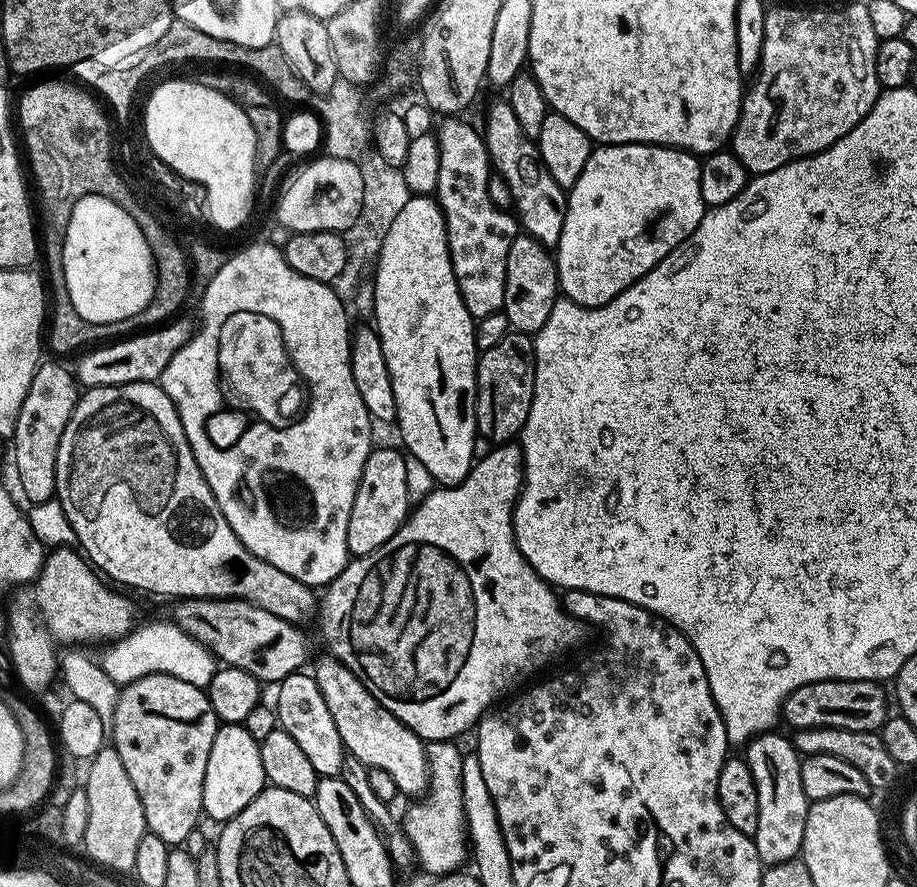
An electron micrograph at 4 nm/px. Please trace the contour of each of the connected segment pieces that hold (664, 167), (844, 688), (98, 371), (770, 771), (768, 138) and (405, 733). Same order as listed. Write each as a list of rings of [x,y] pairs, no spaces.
[[[605,144],[593,147],[578,182],[574,182],[566,199],[568,202],[566,218],[562,226],[560,243],[554,249],[556,276],[560,279],[559,291],[567,299],[578,302],[587,308],[597,308],[608,304],[615,296],[622,294],[622,290],[626,290],[634,282],[641,280],[650,270],[654,270],[654,266],[658,266],[658,262],[662,262],[662,258],[666,258],[666,254],[673,252],[678,245],[694,234],[698,222],[702,222],[706,211],[700,189],[700,160],[691,152],[683,152],[681,148],[665,148],[663,144]]]
[[[827,680],[798,686],[798,690],[785,698],[780,715],[783,723],[788,723],[792,730],[837,728],[874,732],[884,725],[890,715],[890,696],[884,693],[884,688],[883,683],[874,680]]]
[[[173,319],[151,330],[129,335],[123,340],[113,340],[111,344],[102,344],[85,351],[77,364],[74,364],[74,375],[85,389],[102,386],[118,386],[139,380],[159,381],[161,374],[170,366],[170,358],[186,346],[192,337],[194,324],[188,320]]]
[[[776,730],[761,732],[746,745],[746,763],[758,790],[756,853],[764,866],[795,860],[801,855],[810,803],[806,790],[802,790],[802,757],[791,739],[778,733]]]
[[[864,2],[844,4],[841,8],[795,8],[792,4],[780,4],[777,8],[774,6],[768,8],[766,38],[762,38],[760,67],[756,69],[754,79],[751,81],[751,83],[753,82],[752,89],[749,87],[745,91],[744,98],[740,102],[740,117],[736,123],[736,129],[732,131],[730,141],[730,150],[740,159],[742,166],[746,166],[748,173],[759,174],[778,170],[778,166],[788,164],[792,160],[800,160],[803,156],[813,156],[824,152],[830,146],[834,146],[834,142],[838,142],[843,136],[850,134],[850,130],[854,130],[854,126],[858,126],[858,122],[862,122],[862,118],[866,118],[866,114],[874,106],[874,102],[882,91],[878,82],[878,74],[874,70],[877,43],[874,25],[870,22],[870,10],[867,3]]]
[[[331,654],[316,664],[314,675],[318,682],[318,690],[322,690],[322,699],[330,709],[330,718],[334,718],[334,726],[338,729],[338,738],[342,738],[344,751],[365,764],[371,770],[386,770],[390,778],[394,778],[397,793],[404,792],[408,798],[420,798],[428,790],[428,753],[425,741],[414,735],[406,725],[390,710],[386,710],[362,686],[357,678],[341,660]]]

